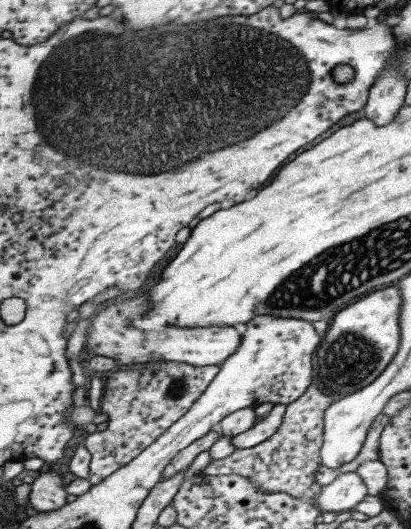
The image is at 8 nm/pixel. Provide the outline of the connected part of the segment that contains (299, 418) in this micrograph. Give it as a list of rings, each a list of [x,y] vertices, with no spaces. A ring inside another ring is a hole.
[[[311,384],[307,394],[294,404],[287,406],[282,426],[274,436],[258,446],[236,449],[230,456],[212,461],[202,474],[208,476],[230,475],[242,473],[250,476],[261,490],[268,492],[287,492],[304,500],[314,501],[322,492],[323,486],[318,484],[318,468],[323,466],[320,451],[325,434],[325,415],[334,404],[334,398],[326,392],[318,391],[318,384]]]

